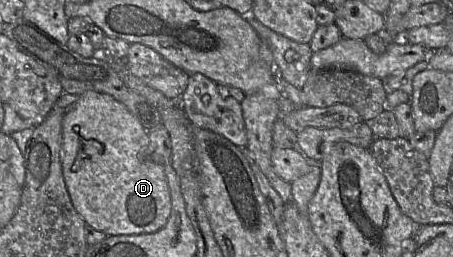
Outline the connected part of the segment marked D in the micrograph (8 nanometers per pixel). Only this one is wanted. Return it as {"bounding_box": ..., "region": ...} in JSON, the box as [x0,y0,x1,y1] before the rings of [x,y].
{"bounding_box":[61,91,171,235],"region":[[[87,91],[62,119],[61,163],[71,202],[87,225],[107,235],[153,233],[167,222],[171,196],[164,167],[147,157],[148,131],[112,96]]]}

